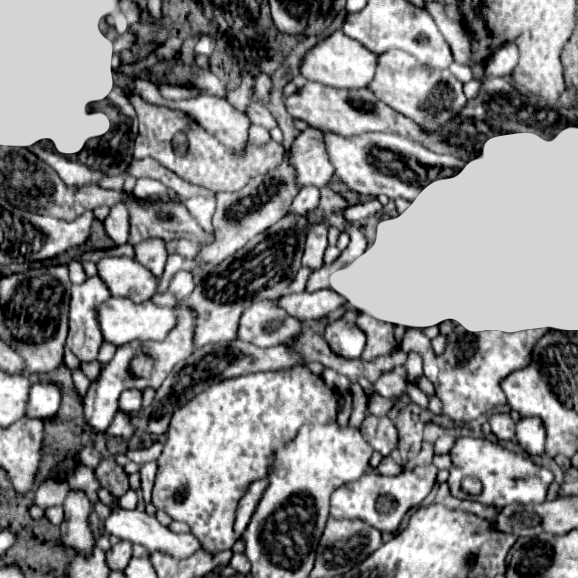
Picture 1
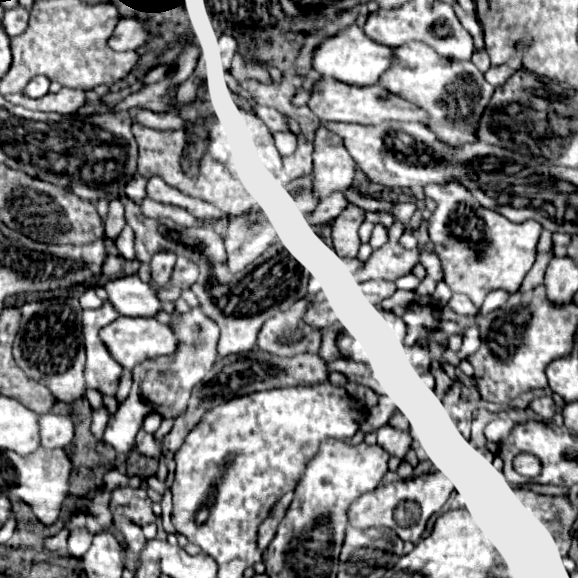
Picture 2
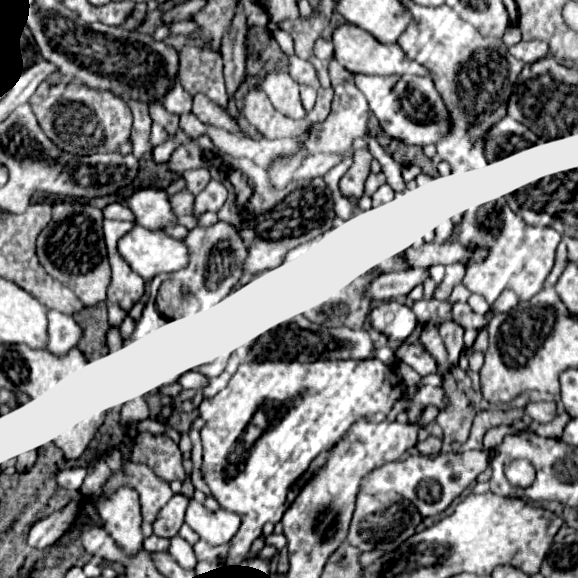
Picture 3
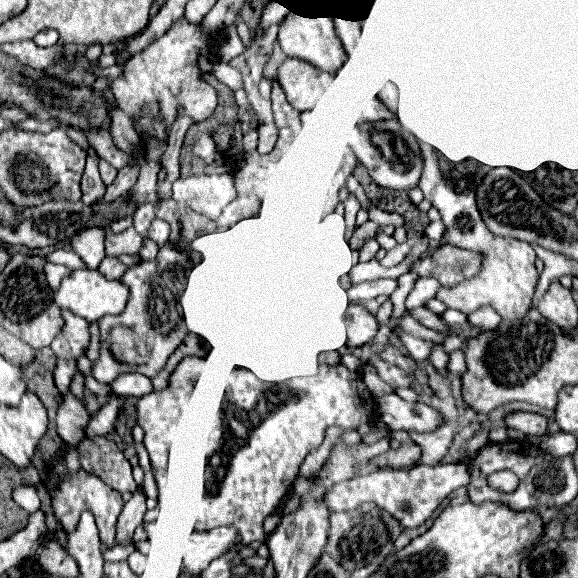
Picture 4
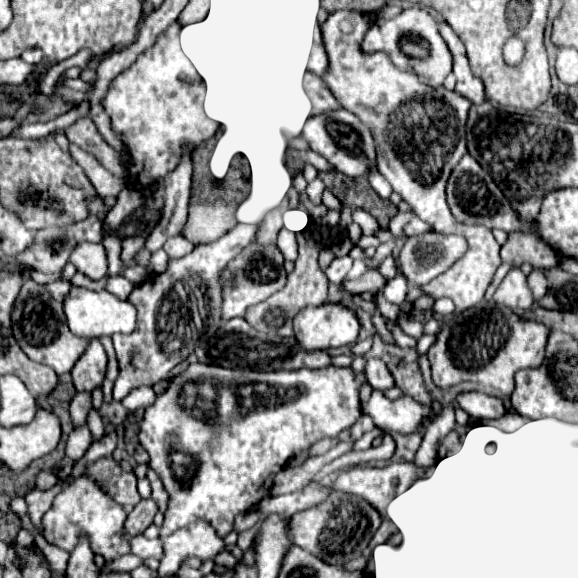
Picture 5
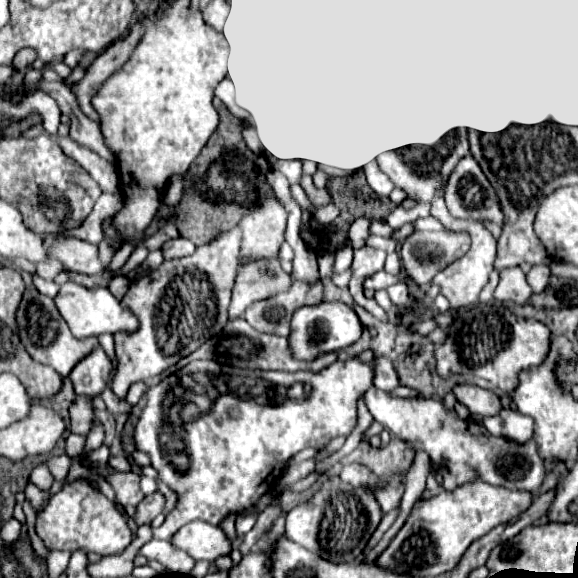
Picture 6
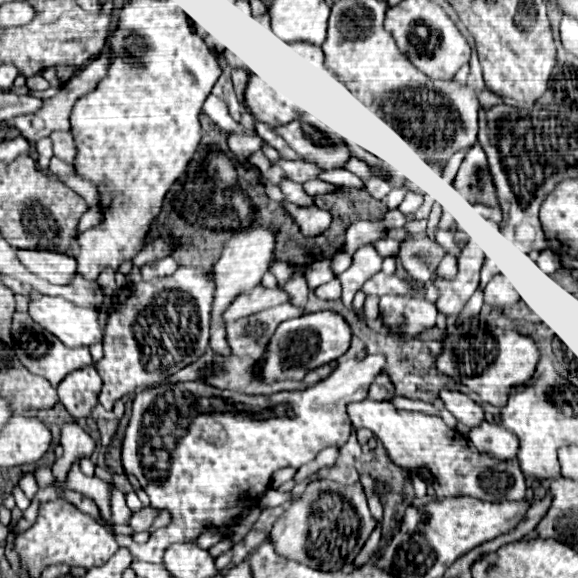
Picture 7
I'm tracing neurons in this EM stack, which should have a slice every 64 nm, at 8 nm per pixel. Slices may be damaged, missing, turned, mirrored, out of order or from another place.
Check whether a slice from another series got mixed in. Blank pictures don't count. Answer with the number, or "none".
none

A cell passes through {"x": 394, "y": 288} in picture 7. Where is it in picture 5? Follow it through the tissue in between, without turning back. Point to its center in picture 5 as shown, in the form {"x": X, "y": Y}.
{"x": 372, "y": 281}

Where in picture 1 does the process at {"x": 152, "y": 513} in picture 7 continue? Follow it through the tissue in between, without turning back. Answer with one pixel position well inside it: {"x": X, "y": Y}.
{"x": 118, "y": 558}

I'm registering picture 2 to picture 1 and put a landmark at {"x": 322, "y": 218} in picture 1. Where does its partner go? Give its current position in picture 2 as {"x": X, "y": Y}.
{"x": 355, "y": 215}

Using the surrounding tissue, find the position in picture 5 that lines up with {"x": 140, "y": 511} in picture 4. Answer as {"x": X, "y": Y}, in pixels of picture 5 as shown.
{"x": 143, "y": 524}

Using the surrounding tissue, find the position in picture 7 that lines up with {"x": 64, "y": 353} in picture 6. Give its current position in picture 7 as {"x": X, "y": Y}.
{"x": 54, "y": 365}

